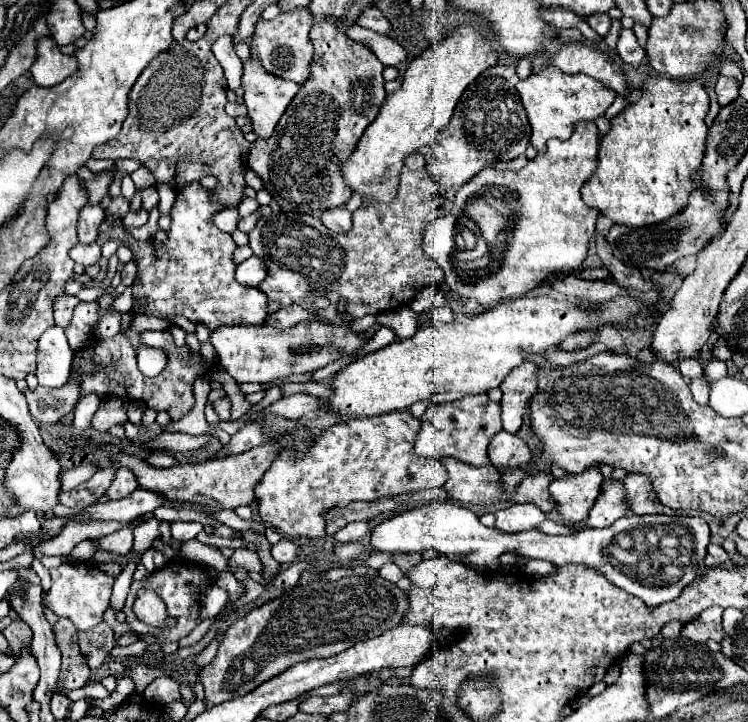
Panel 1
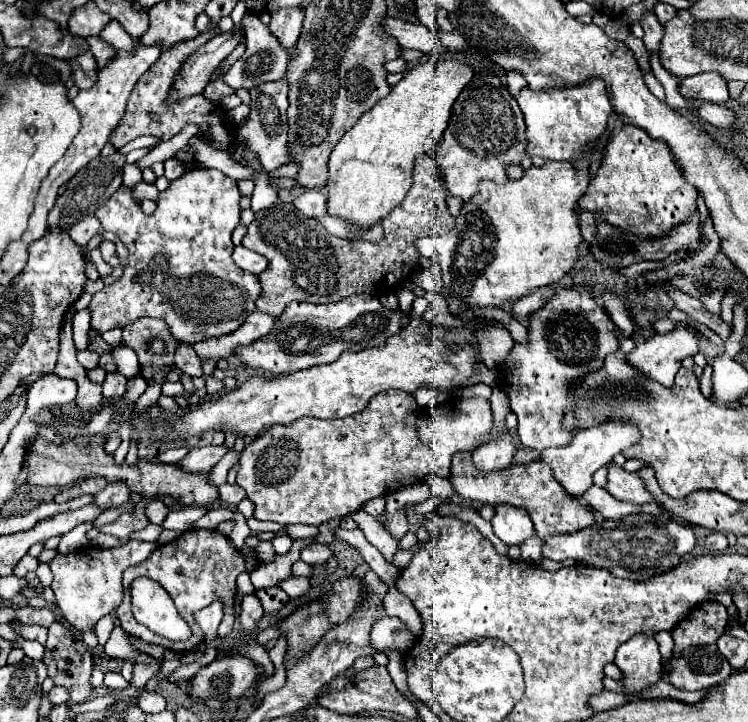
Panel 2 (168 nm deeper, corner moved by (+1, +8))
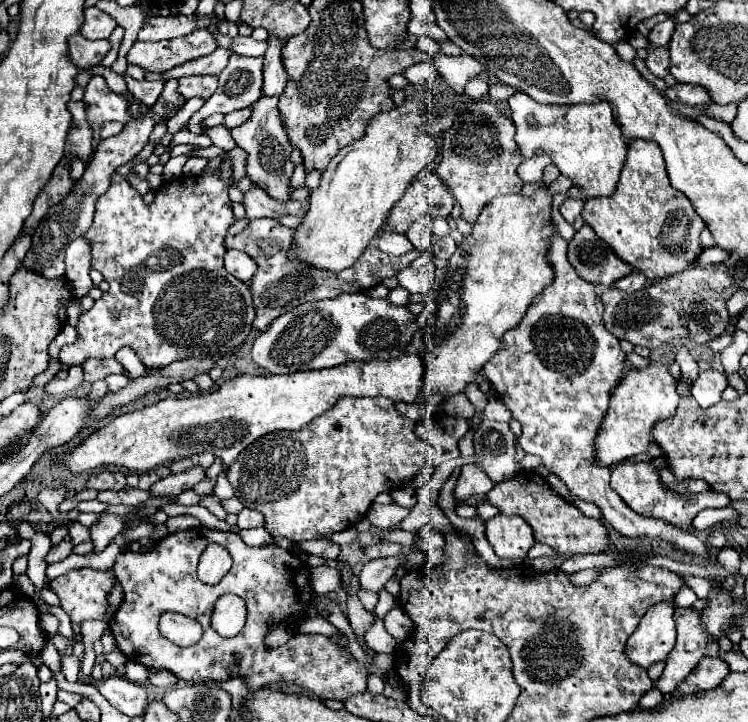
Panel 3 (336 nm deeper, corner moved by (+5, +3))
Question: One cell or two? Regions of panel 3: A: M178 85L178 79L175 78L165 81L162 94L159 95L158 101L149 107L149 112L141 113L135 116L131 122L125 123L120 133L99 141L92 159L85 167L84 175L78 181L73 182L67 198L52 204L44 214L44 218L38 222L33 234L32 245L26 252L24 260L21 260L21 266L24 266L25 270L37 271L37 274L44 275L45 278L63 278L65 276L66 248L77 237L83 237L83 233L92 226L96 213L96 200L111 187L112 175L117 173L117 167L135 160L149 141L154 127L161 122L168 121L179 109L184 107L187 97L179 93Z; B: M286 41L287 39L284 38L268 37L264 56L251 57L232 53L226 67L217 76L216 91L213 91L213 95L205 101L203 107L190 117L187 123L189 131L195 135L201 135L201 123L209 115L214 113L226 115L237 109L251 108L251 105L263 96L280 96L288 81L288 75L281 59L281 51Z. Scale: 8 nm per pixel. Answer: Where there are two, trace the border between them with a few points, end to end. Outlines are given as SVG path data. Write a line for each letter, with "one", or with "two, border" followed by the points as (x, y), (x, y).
A: one
B: two, border (264, 56), (261, 89), (263, 95)

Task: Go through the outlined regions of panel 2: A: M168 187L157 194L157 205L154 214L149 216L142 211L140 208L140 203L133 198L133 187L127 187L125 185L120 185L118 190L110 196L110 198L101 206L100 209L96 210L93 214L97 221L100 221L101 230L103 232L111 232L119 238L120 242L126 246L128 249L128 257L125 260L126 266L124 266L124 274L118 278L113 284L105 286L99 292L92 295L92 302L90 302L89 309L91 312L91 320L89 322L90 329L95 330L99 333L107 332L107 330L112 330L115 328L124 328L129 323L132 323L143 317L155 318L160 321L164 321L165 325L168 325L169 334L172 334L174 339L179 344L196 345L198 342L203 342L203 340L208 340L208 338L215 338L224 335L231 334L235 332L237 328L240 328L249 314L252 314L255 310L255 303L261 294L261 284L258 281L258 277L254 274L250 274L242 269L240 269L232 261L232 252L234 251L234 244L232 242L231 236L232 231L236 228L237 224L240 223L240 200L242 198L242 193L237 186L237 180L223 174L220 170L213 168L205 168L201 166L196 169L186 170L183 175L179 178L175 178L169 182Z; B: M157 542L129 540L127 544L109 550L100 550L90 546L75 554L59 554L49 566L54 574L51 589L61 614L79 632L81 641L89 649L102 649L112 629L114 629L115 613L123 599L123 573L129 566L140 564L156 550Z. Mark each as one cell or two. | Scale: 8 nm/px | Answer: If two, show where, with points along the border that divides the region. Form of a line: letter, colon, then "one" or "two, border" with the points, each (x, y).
A: one
B: two, border (113, 612), (105, 615), (94, 626), (97, 638), (96, 646), (98, 648)

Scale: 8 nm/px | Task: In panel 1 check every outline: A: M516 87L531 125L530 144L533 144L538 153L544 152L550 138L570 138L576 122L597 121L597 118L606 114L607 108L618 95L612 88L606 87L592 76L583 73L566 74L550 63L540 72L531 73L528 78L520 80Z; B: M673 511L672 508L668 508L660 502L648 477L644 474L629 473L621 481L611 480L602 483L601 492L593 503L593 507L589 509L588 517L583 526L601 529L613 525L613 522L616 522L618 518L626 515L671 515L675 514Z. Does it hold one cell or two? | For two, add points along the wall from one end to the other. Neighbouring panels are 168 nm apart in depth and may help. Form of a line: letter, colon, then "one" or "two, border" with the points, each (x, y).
A: one
B: two, border (620, 481), (619, 483), (625, 493), (624, 499), (627, 510), (630, 513)

